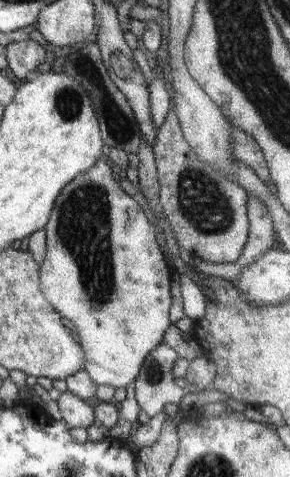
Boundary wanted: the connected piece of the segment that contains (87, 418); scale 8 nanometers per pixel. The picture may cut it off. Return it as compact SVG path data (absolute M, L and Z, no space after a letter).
M67 390L59 394L56 403L61 419L69 428L83 427L86 429L95 422L93 403L79 399Z

